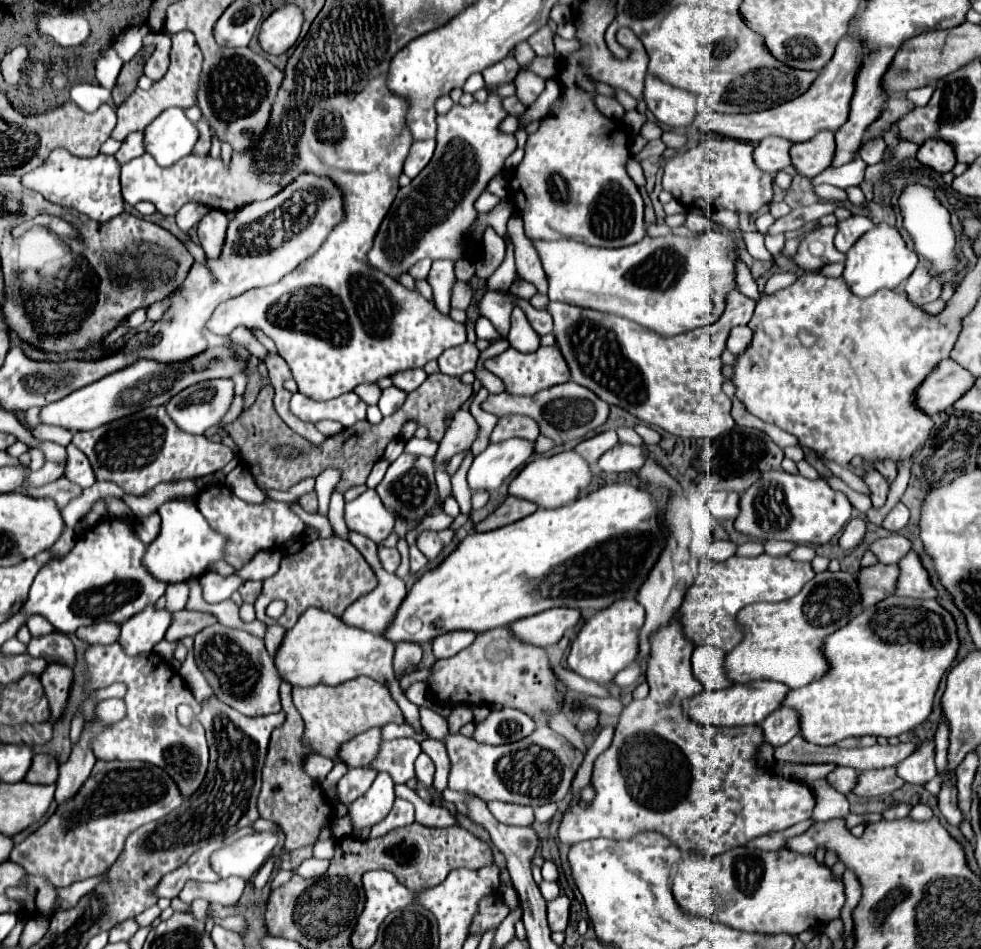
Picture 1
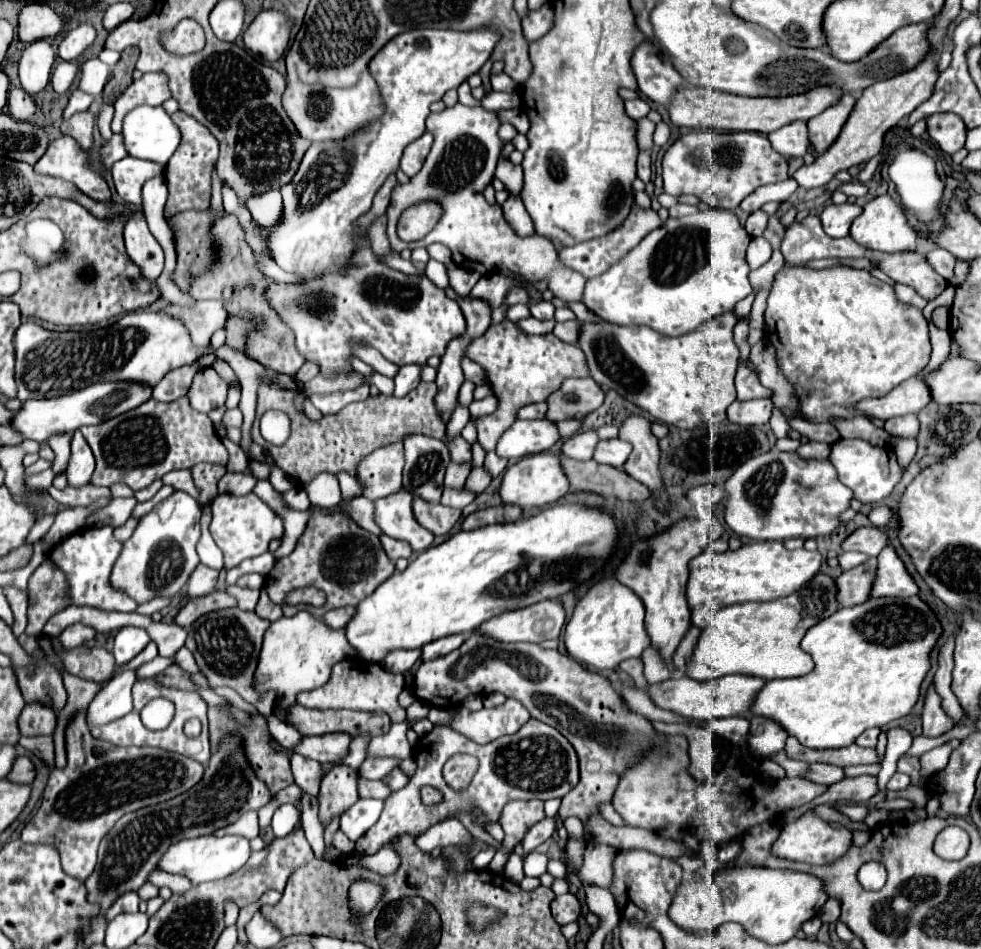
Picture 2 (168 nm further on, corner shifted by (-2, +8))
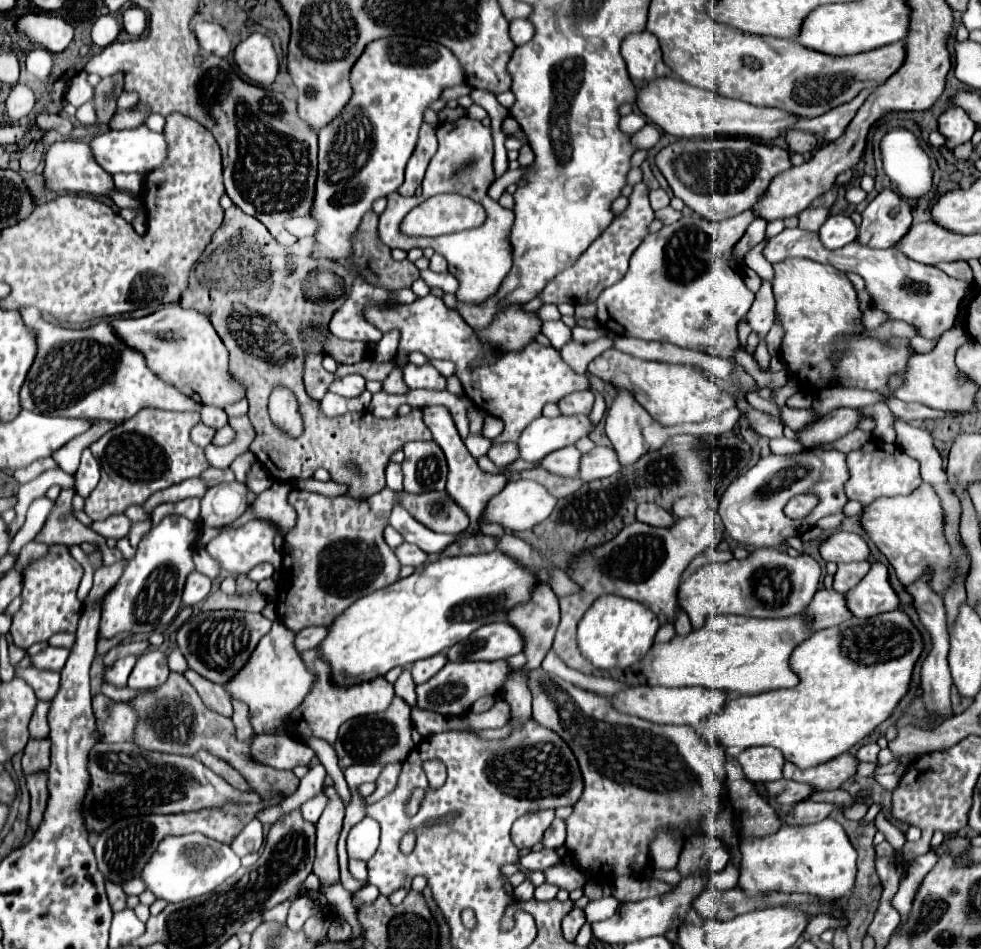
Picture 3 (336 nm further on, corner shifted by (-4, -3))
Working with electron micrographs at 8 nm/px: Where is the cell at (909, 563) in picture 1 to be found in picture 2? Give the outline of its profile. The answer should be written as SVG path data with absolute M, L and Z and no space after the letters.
M893 547L883 549L883 553L877 559L879 567L871 597L911 597L919 593L915 579L909 575L905 563Z

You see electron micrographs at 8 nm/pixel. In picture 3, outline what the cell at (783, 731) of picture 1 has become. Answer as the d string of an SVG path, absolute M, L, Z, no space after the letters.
M747 748L737 756L737 762L751 782L771 782L781 780L781 768L785 760L775 748Z

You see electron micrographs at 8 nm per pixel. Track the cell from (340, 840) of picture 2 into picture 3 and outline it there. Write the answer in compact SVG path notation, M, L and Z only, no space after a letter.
M349 860L349 872L357 880L367 880L367 864L361 860Z

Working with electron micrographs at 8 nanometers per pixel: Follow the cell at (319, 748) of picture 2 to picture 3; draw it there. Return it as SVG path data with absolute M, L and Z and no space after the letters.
M257 734L251 740L251 758L257 764L271 768L289 768L307 766L315 752L303 742L289 738L287 734Z

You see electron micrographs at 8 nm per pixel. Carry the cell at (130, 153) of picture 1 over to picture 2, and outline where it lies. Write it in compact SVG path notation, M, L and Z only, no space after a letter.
M119 133L119 135L113 135L113 139L103 145L101 155L103 155L103 163L105 163L107 167L111 167L115 161L127 157L127 149L125 149L125 145L123 145L123 135L121 135L121 133Z

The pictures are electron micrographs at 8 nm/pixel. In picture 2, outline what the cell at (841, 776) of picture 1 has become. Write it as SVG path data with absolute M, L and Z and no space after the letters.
M813 763L813 765L809 767L809 773L807 773L807 779L809 779L809 781L823 783L823 785L833 785L833 783L841 781L843 777L845 777L845 773L843 773L841 767L825 765L825 763Z

